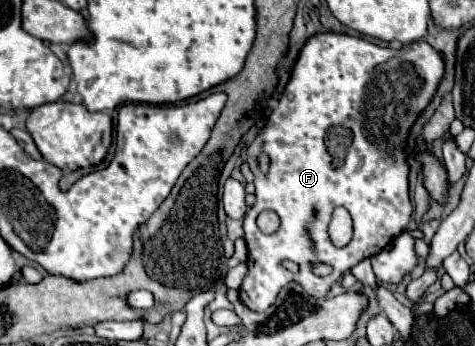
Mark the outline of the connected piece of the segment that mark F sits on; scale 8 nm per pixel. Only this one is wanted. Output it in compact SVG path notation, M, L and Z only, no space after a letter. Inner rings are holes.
M316 33L302 45L278 107L270 113L262 131L248 147L246 161L250 163L256 185L256 203L244 217L248 275L240 287L240 299L248 309L256 313L266 311L276 301L280 287L290 281L300 283L312 297L326 297L330 287L342 279L346 271L350 271L358 261L382 251L408 227L412 215L412 203L408 197L408 137L420 113L434 99L444 71L446 65L442 53L428 43L408 43L400 49L390 49L346 33ZM330 125L342 125L352 131L352 145L344 157L344 165L338 169L330 167L332 157L324 145L324 135ZM260 153L268 155L270 159L268 175L258 169ZM336 207L346 207L354 221L354 237L346 247L336 247L328 237L328 223ZM264 209L272 209L280 217L280 229L272 235L264 235L256 225L256 217ZM284 259L298 263L300 273L294 275L286 269L280 269ZM314 261L332 265L332 273L328 277L316 277L310 269L310 263Z

